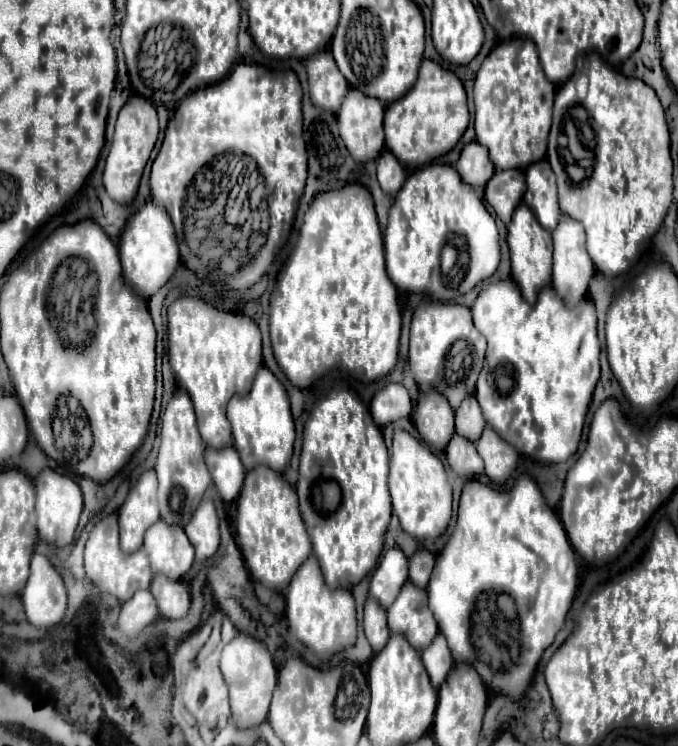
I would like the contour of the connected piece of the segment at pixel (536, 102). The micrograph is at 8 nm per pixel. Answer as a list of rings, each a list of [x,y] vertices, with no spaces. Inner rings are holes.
[[[513,38],[491,50],[477,72],[473,100],[477,142],[489,150],[489,158],[497,170],[515,168],[525,172],[531,164],[545,158],[553,96],[555,86],[547,82],[537,48],[529,38]]]

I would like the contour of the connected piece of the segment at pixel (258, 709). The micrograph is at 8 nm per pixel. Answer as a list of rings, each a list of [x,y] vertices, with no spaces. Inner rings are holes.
[[[237,634],[237,638],[233,638],[221,654],[221,672],[229,686],[231,712],[233,712],[237,728],[245,730],[245,728],[253,728],[265,722],[269,714],[271,694],[277,684],[277,668],[273,664],[273,658],[267,646],[251,636]]]

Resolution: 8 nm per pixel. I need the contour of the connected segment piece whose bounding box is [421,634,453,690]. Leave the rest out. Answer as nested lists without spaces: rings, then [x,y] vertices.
[[[437,634],[437,638],[433,640],[433,646],[429,646],[429,650],[421,652],[421,660],[425,664],[425,670],[431,678],[433,688],[439,690],[439,686],[445,682],[445,678],[449,676],[449,672],[453,668],[453,658],[449,654],[449,646],[447,646],[443,634]]]

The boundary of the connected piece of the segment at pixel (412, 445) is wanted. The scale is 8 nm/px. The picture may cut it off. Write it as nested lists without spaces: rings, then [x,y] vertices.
[[[397,430],[391,448],[389,492],[393,500],[393,514],[399,518],[401,528],[417,542],[437,540],[445,534],[451,520],[451,484],[447,480],[441,460],[409,432]]]

